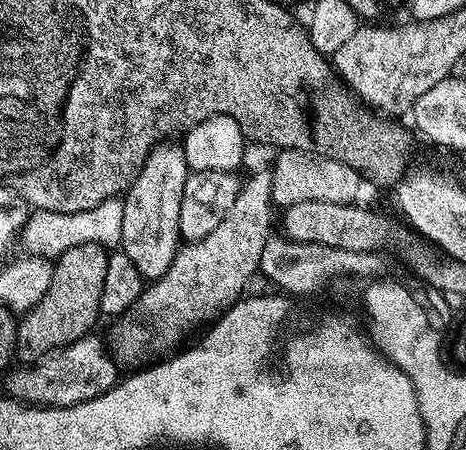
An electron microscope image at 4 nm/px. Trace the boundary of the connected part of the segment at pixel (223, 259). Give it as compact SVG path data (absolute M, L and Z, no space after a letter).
M270 171L252 174L239 188L236 203L232 207L232 211L228 211L228 215L220 223L220 227L216 227L216 231L212 231L200 241L183 244L177 255L174 256L172 267L168 267L166 274L157 281L149 282L143 288L136 309L137 312L142 312L146 326L134 321L126 333L127 343L134 345L136 352L145 351L146 341L151 341L154 346L162 349L167 345L176 344L181 339L182 332L188 332L193 325L198 325L201 321L209 322L215 314L233 305L247 292L246 284L249 283L250 276L257 271L258 264L261 263L262 256L266 253L266 240L270 237L270 209L272 210L274 205L272 199L273 179L274 174Z

